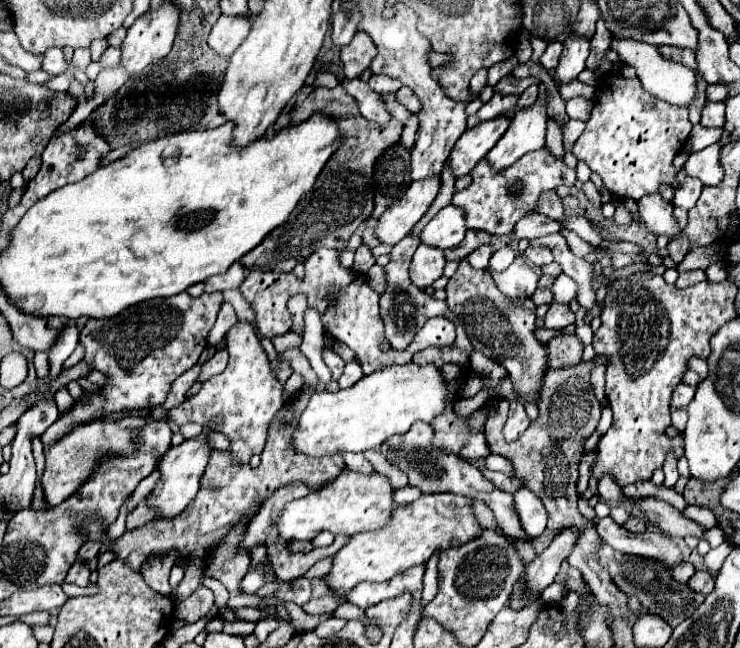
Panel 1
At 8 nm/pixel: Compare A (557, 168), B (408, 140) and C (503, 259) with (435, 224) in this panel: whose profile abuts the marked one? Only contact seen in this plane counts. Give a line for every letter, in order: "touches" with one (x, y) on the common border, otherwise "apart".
A: touches (463, 213)
B: apart
C: apart

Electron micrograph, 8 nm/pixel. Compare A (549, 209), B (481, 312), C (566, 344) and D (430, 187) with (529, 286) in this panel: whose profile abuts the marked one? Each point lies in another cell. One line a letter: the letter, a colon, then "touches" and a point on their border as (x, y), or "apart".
A: apart
B: touches (505, 294)
C: apart
D: apart

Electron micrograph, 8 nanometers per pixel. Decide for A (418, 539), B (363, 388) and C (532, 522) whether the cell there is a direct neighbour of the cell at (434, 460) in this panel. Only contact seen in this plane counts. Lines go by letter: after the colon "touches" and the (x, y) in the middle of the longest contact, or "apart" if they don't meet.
A: touches (448, 492)
B: touches (405, 432)
C: touches (518, 518)

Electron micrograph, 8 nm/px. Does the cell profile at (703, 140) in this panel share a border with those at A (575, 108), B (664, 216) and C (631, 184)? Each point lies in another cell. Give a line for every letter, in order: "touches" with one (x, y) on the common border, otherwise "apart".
A: apart
B: apart
C: touches (689, 134)

